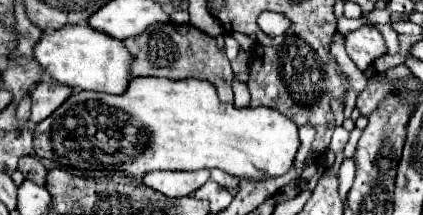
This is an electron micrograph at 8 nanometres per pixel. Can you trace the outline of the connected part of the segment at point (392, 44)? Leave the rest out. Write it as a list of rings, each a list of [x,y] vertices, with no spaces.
[[[391,23],[372,24],[372,26],[378,28],[378,31],[385,37],[387,54],[396,54],[399,50],[398,33],[392,28]]]

